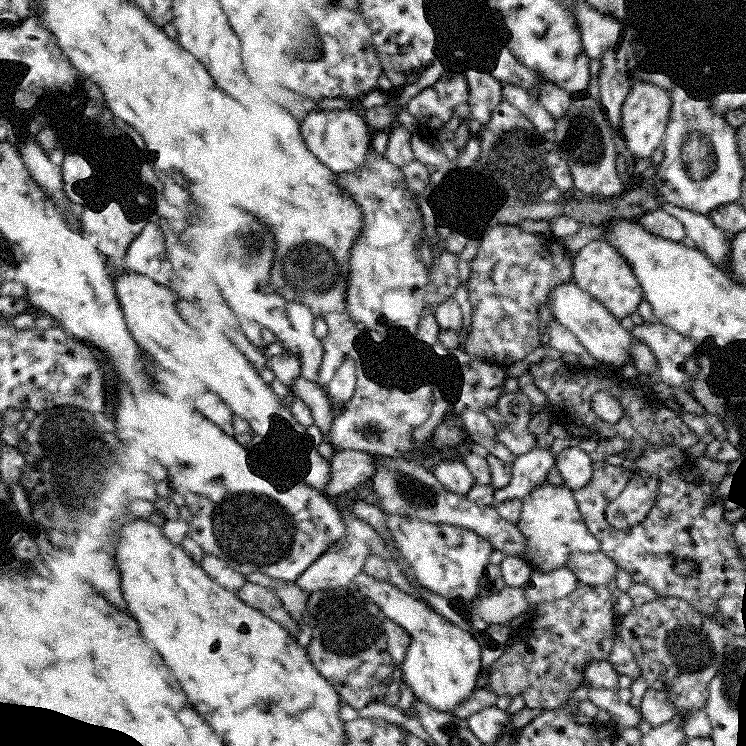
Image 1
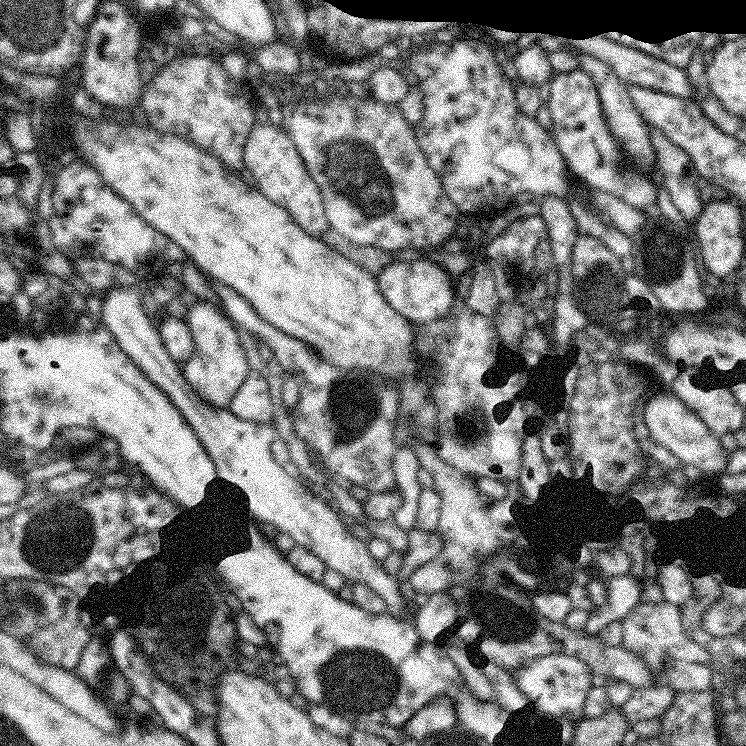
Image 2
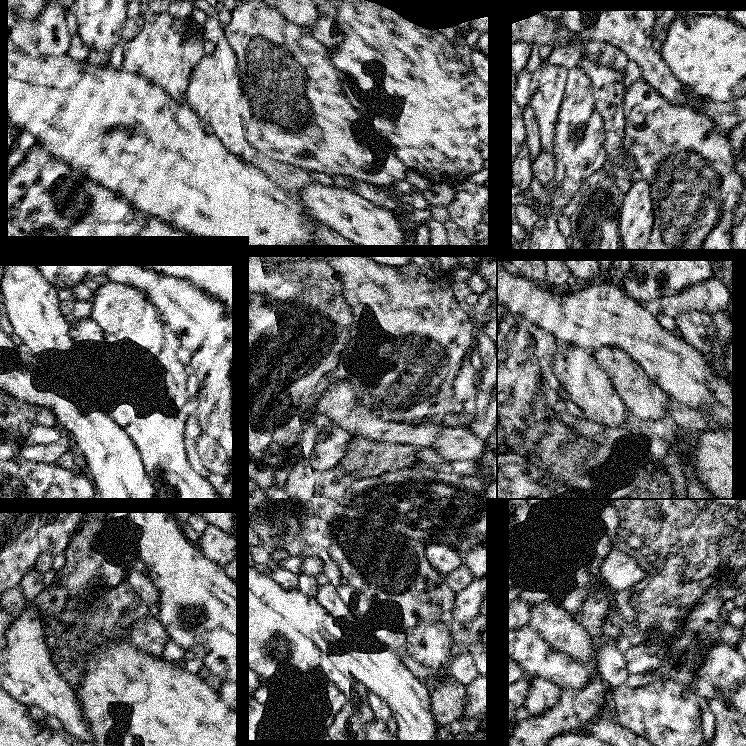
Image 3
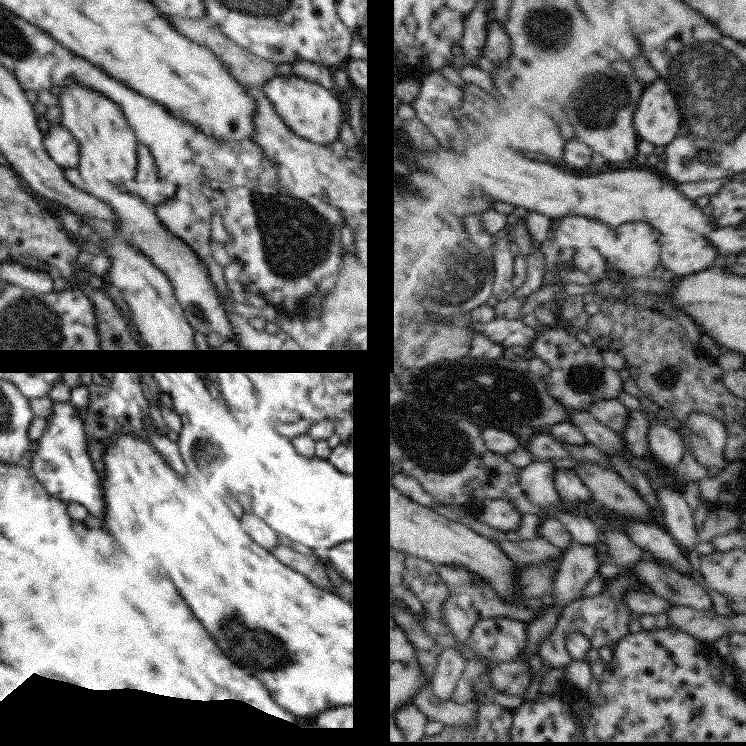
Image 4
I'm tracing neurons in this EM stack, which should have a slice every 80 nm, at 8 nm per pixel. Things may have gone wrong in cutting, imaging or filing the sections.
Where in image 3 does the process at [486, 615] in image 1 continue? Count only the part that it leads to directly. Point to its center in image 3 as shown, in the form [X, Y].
[448, 702]

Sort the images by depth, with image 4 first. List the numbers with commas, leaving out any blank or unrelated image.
4, 3, 2, 1

